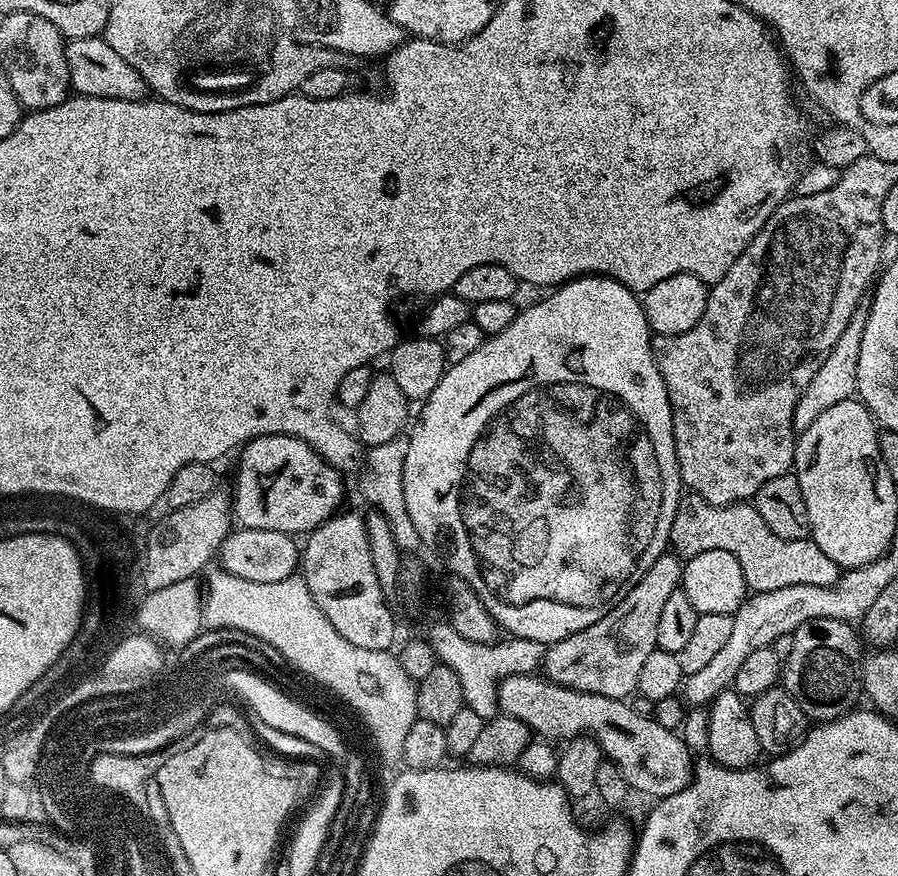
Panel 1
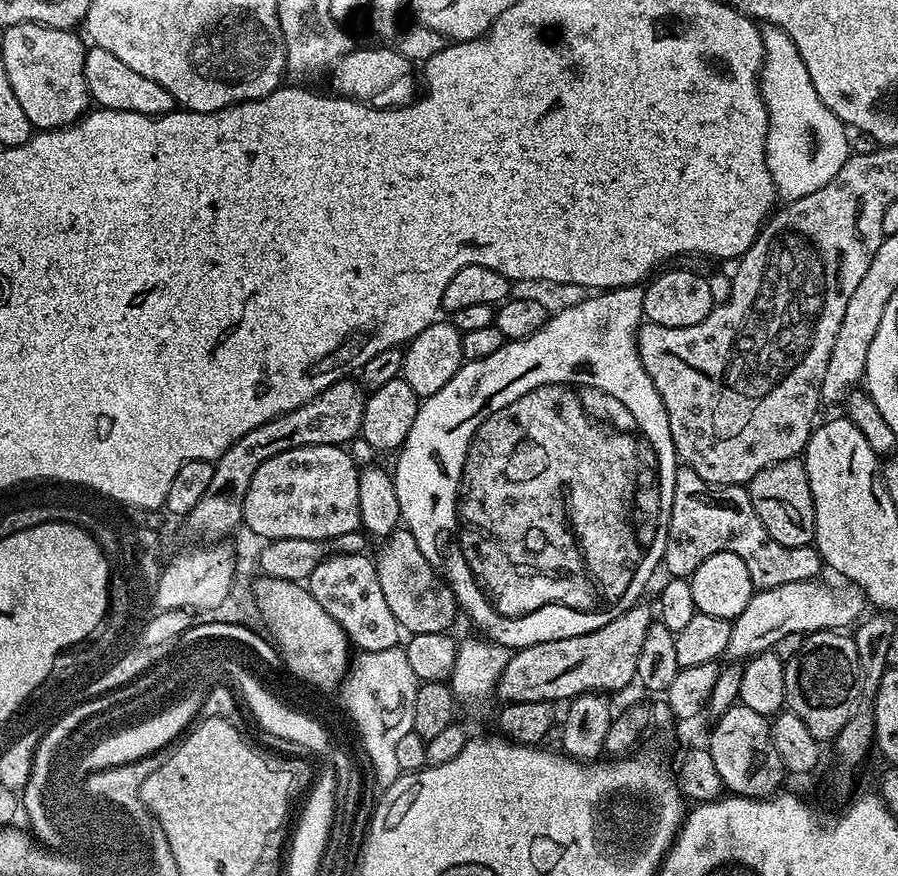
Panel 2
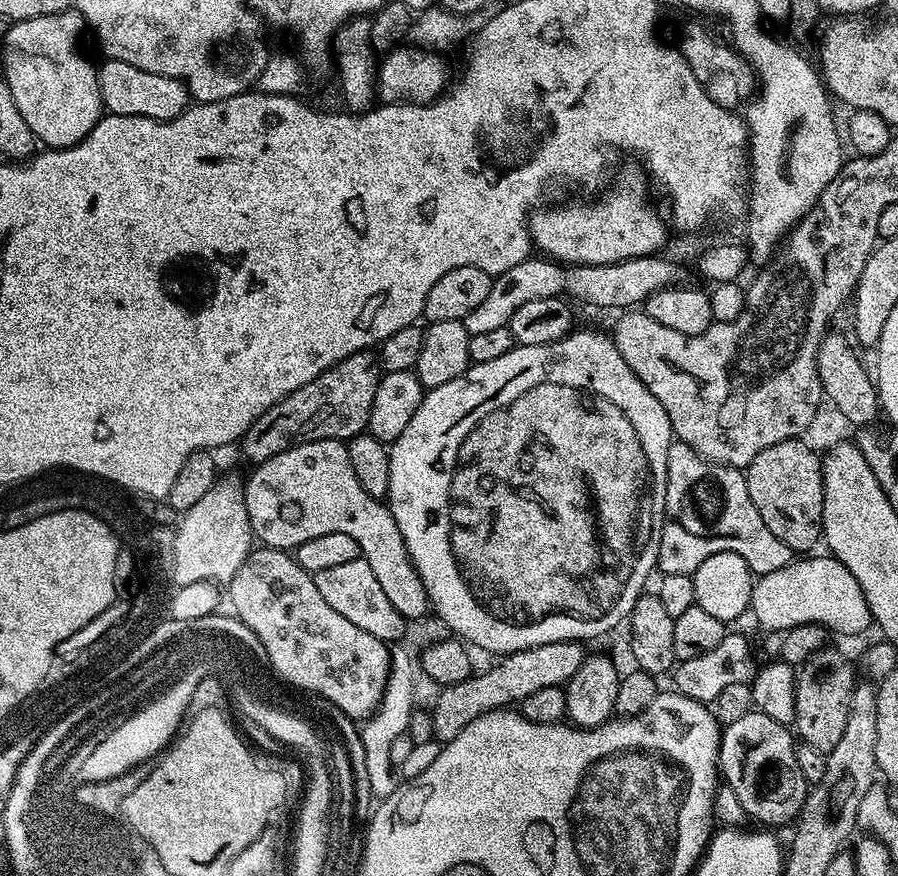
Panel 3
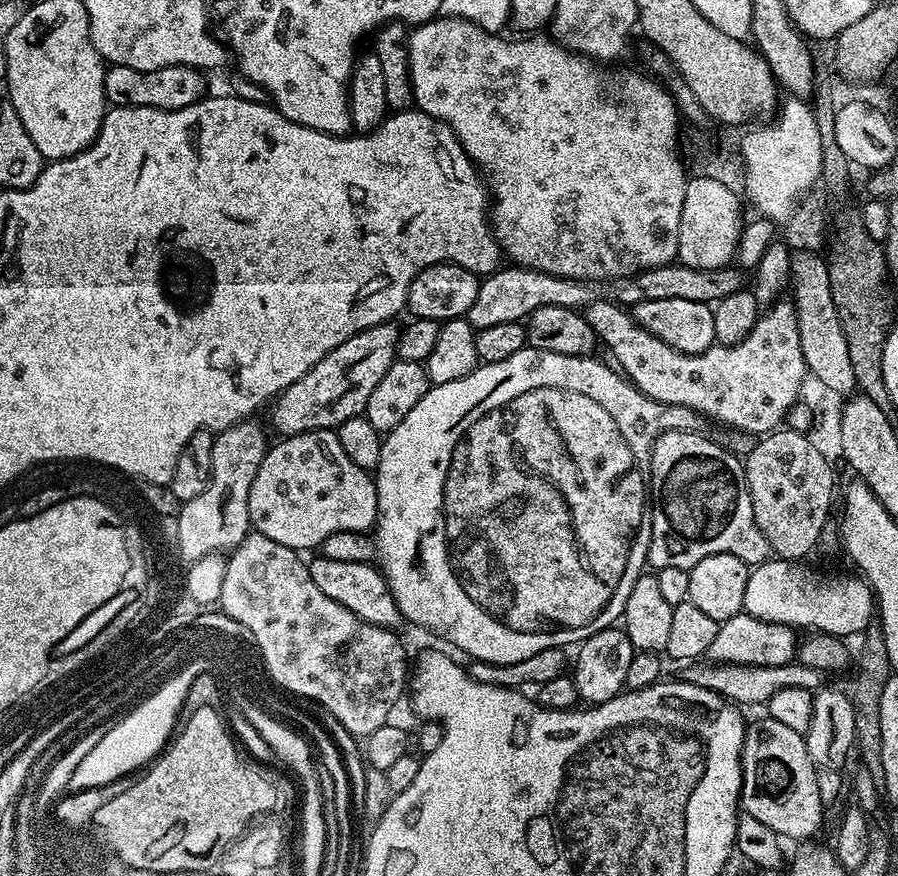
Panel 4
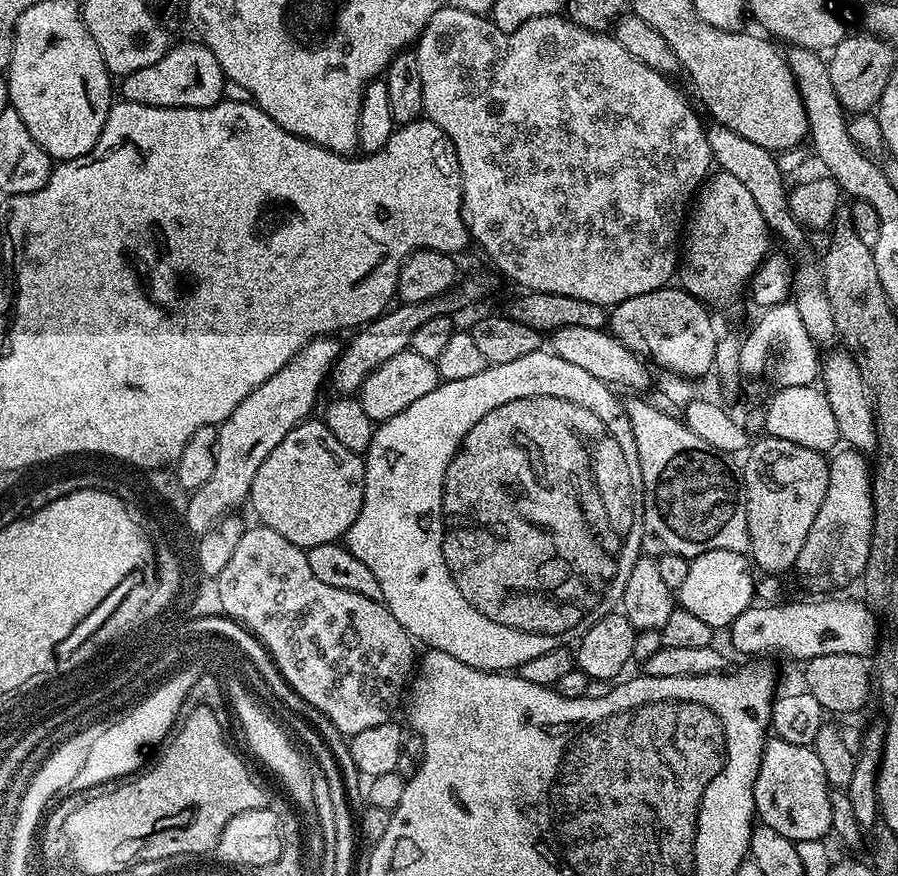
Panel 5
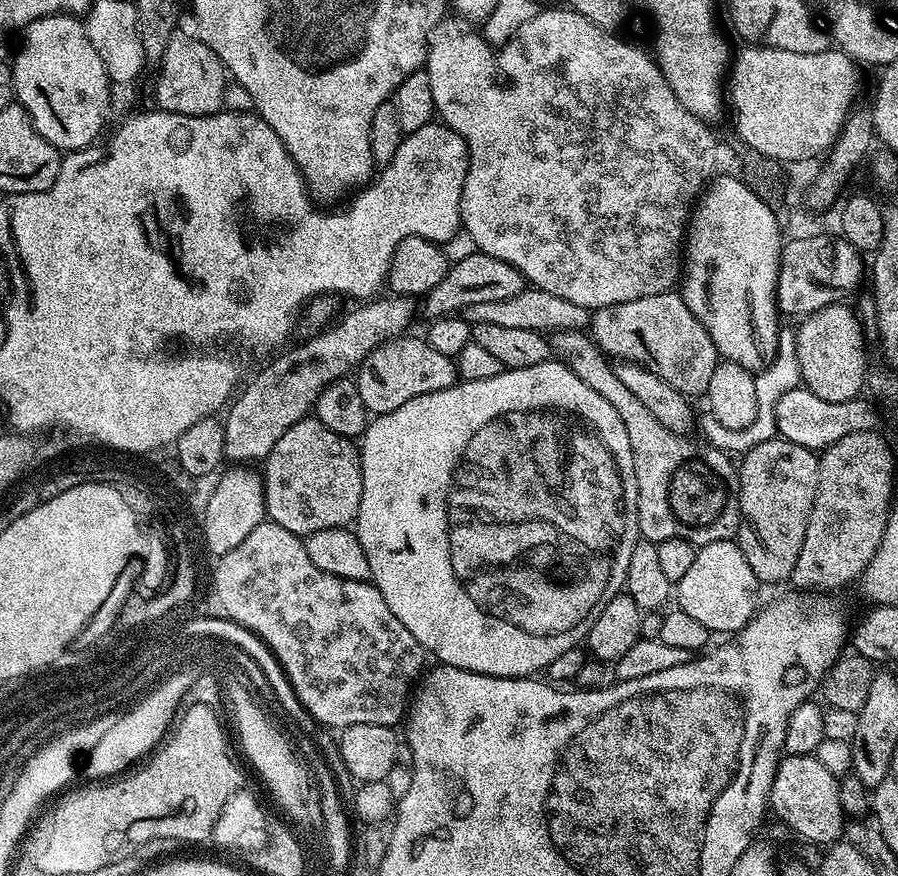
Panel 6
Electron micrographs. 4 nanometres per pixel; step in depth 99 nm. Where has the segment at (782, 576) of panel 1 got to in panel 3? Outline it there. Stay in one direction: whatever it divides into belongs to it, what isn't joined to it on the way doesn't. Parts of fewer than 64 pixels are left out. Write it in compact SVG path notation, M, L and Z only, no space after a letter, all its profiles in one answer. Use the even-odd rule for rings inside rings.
M672 443L666 458L666 526L656 559L656 568L663 575L691 576L710 554L723 552L746 558L746 566L750 566L756 578L780 570L794 560L792 548L778 542L778 538L766 530L762 514L758 514L754 502L750 502L750 490L744 478L745 473L739 468L712 464L690 446Z

